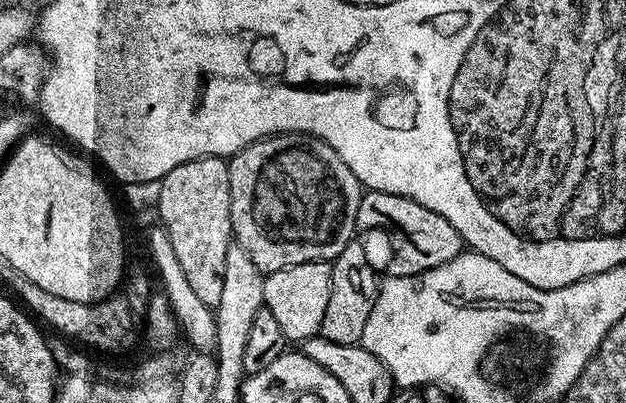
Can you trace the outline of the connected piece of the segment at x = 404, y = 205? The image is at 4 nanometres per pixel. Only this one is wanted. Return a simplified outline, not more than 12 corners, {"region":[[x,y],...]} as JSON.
{"region":[[361,193],[357,227],[396,233],[391,277],[438,268],[465,249],[438,212]]}

